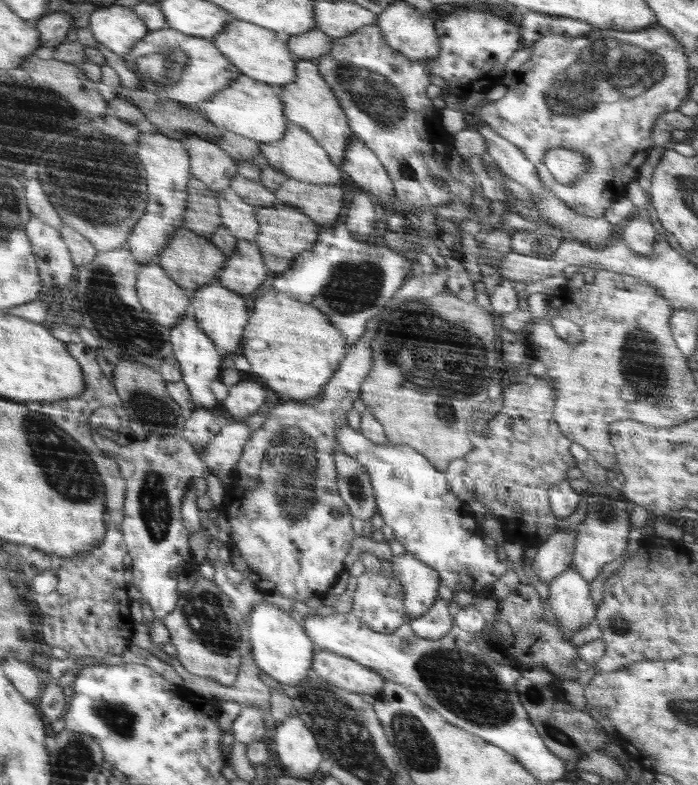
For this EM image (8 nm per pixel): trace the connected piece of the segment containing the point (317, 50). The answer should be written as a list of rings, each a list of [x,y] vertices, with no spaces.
[[[318,29],[302,35],[287,36],[287,46],[297,60],[318,61],[321,56],[329,54],[332,38]]]

